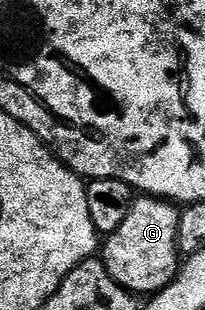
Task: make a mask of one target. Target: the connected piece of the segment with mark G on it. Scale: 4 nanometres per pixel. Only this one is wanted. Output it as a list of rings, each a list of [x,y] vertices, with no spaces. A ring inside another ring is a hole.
[[[142,194],[134,199],[132,210],[128,210],[128,215],[120,225],[120,230],[109,233],[100,248],[102,265],[106,267],[108,274],[112,274],[112,278],[116,278],[120,286],[124,286],[135,294],[141,294],[141,292],[153,294],[161,288],[167,288],[174,281],[180,267],[180,253],[176,242],[176,234],[180,226],[178,213],[179,209],[175,205],[168,200],[159,200],[157,196]]]

